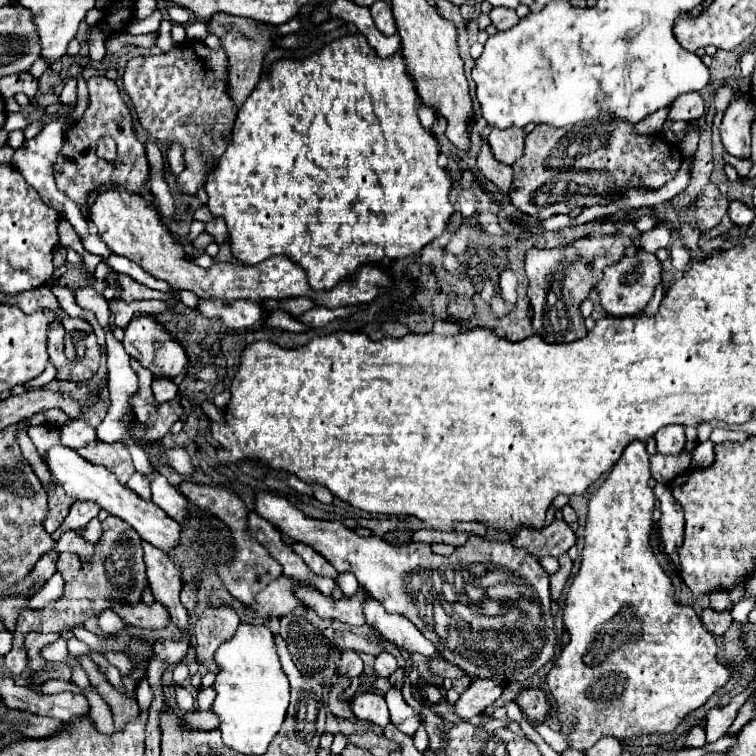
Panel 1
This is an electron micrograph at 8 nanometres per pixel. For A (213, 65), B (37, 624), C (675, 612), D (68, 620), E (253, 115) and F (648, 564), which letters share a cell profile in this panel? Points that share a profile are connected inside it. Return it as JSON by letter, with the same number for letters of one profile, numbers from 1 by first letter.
{"A":1,"B":2,"C":3,"D":2,"E":4,"F":3}

